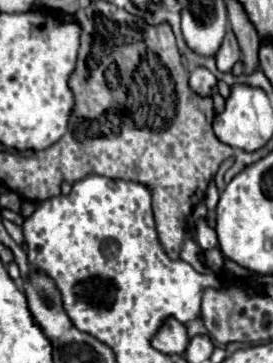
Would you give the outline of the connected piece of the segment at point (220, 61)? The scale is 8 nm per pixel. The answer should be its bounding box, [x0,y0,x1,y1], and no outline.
[215,28,241,72]

